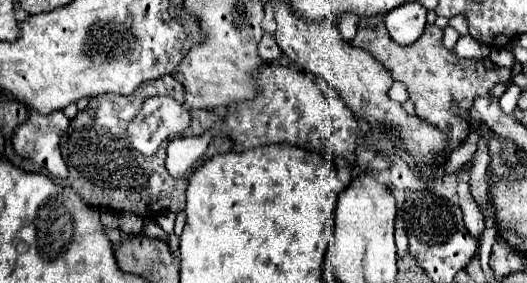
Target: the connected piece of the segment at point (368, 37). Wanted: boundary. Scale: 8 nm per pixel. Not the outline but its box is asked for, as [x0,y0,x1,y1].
[351,16,507,148]

